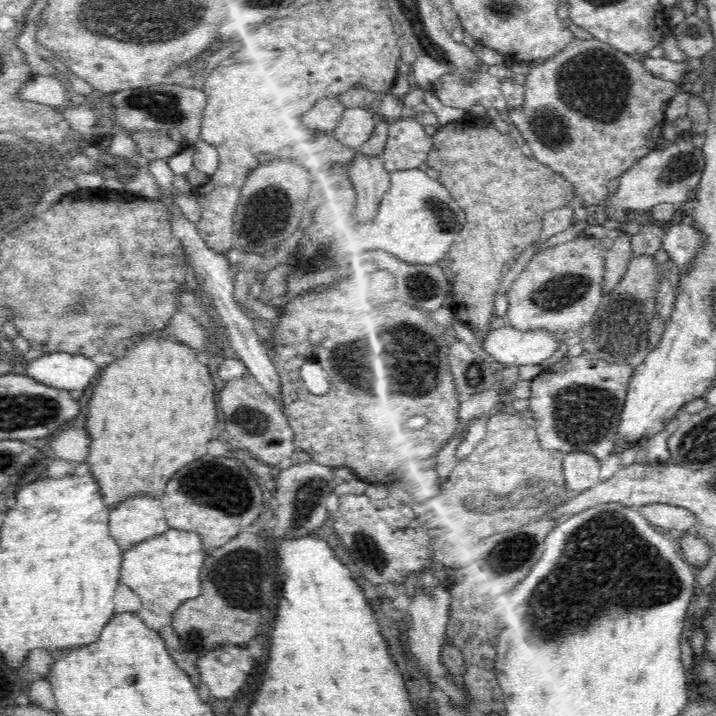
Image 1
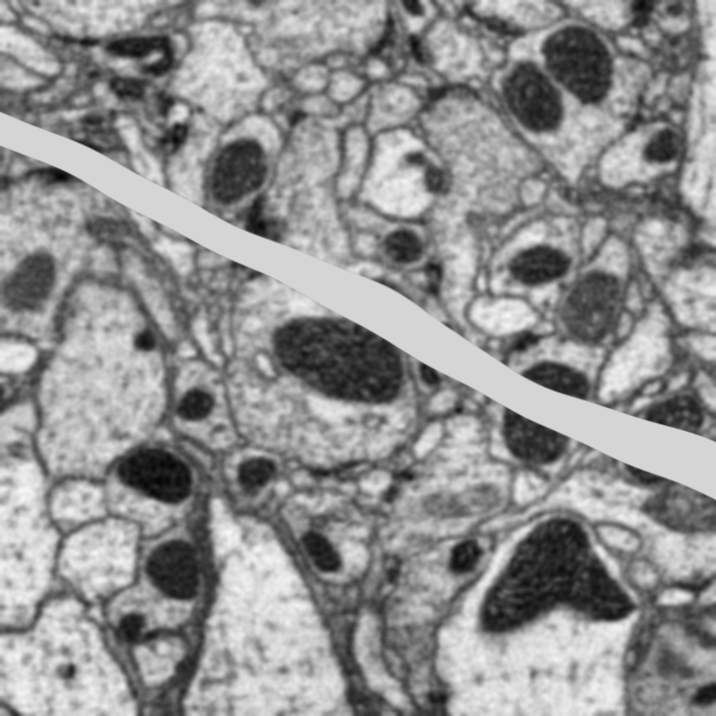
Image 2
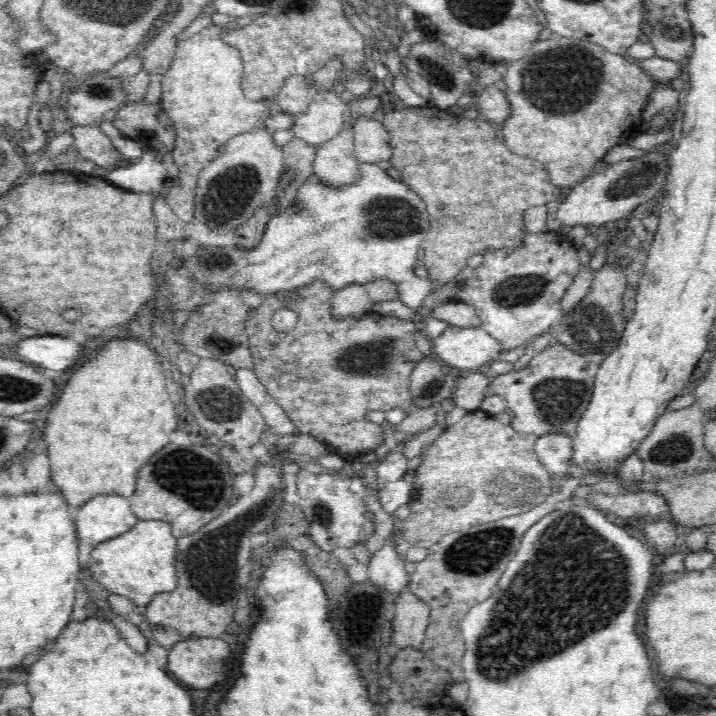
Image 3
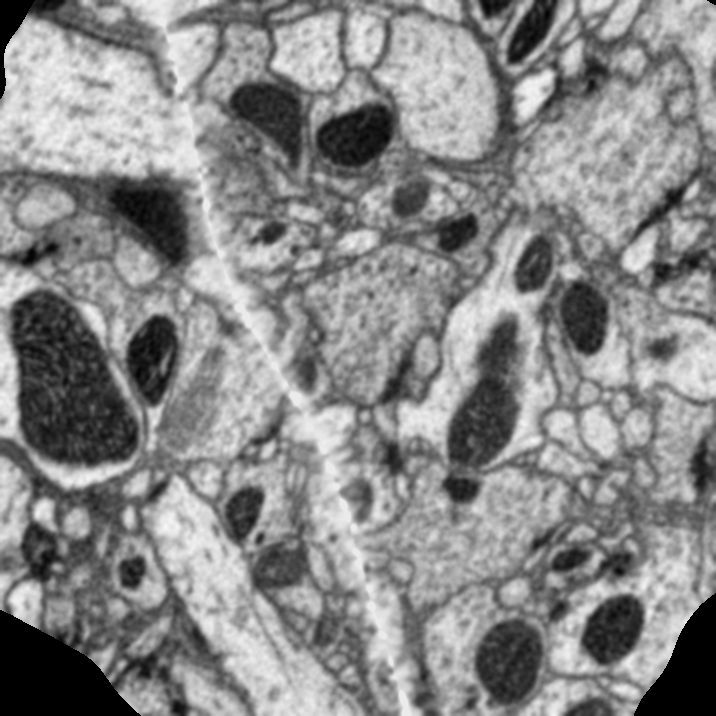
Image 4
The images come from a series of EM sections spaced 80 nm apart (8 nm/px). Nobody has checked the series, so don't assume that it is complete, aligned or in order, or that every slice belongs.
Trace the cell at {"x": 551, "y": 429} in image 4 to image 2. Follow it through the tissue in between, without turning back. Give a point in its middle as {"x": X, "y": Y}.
{"x": 357, "y": 144}

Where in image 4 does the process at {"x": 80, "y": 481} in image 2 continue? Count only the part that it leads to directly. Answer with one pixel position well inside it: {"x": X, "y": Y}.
{"x": 364, "y": 40}

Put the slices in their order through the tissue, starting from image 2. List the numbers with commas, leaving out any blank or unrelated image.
2, 1, 3, 4

